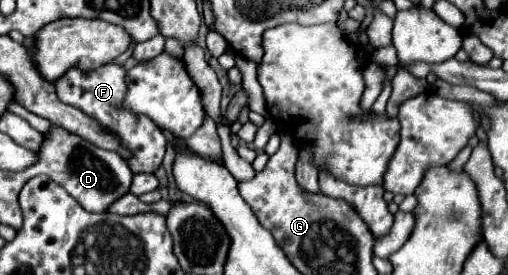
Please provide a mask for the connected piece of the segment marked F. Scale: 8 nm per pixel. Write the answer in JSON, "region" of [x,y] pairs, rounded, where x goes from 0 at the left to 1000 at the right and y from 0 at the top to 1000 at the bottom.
{"region":[[[205,229],[181,258],[157,258],[157,244],[142,244],[126,287],[110,287],[106,316],[114,338],[114,360],[122,375],[157,389],[157,404],[173,411],[181,433],[205,462],[205,476],[220,476],[244,535],[252,535],[252,607],[260,629],[307,629],[307,615],[319,600],[323,556],[327,556],[327,505],[315,484],[315,469],[299,447],[299,433],[287,433],[287,418],[260,418],[244,389],[244,345],[252,331],[248,302],[248,251],[232,229]]]}

